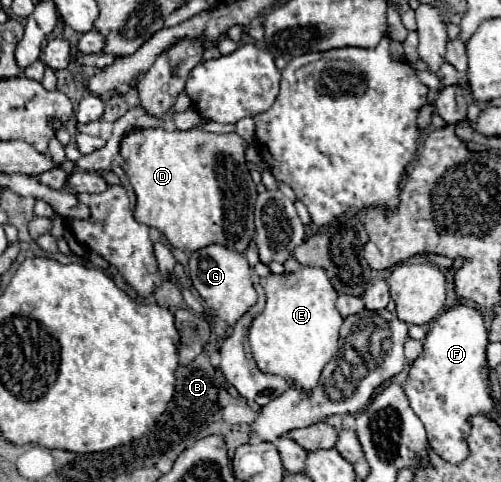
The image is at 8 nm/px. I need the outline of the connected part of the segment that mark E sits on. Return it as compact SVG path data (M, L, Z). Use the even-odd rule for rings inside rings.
M301 266L297 272L269 274L261 278L267 294L263 312L251 322L249 344L253 334L253 358L263 372L291 378L297 386L311 390L319 382L323 366L339 350L341 314L335 308L337 292L323 268Z

